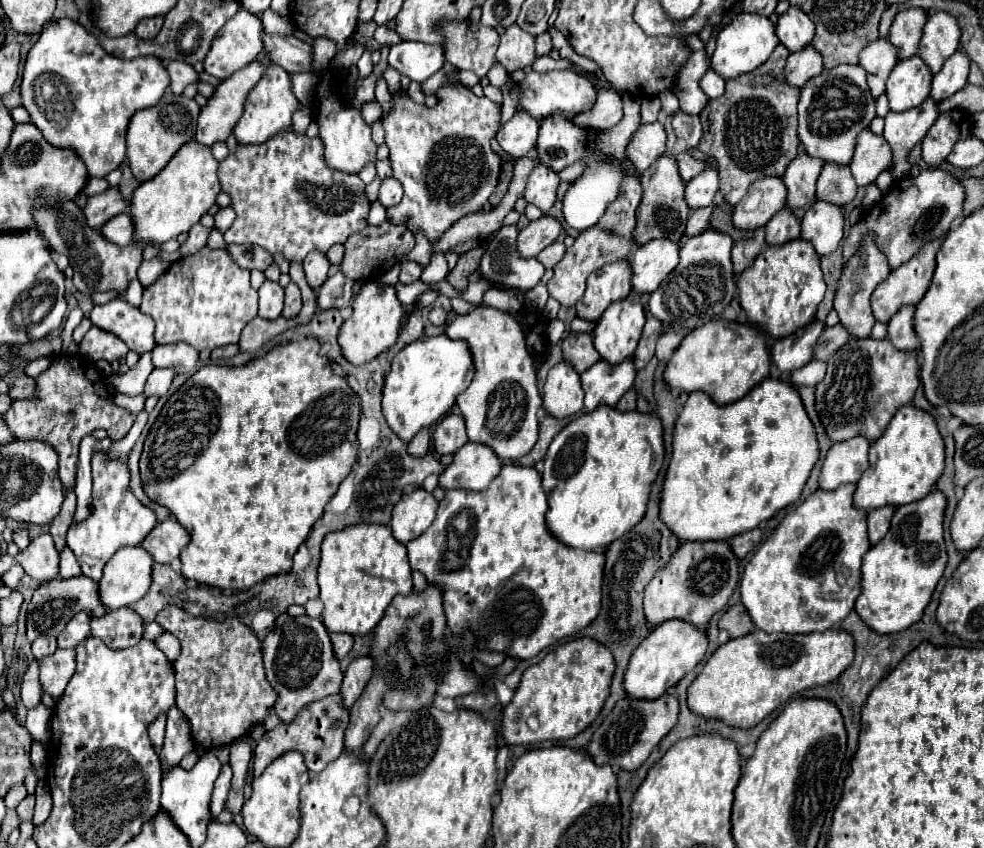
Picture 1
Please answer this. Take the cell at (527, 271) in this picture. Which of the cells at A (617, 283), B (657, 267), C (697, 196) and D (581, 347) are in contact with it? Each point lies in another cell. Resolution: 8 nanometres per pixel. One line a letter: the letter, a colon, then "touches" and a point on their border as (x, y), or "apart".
A: apart
B: apart
C: apart
D: apart

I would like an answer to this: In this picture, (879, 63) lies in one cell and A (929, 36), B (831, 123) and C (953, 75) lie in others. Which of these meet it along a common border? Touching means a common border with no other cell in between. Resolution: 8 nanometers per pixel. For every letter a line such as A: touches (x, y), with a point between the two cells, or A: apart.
A: apart
B: touches (866, 80)
C: apart

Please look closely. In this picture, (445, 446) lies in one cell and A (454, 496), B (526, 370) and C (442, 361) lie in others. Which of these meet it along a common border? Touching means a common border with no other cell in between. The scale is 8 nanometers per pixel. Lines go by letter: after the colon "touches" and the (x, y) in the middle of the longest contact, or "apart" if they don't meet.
A: apart
B: touches (465, 424)
C: touches (440, 418)

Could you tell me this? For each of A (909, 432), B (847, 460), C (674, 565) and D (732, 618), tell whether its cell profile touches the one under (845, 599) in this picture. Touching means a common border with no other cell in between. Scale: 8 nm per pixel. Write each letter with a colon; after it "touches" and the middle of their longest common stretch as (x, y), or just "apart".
A: touches (853, 501)
B: touches (837, 487)
C: touches (740, 575)
D: touches (748, 614)

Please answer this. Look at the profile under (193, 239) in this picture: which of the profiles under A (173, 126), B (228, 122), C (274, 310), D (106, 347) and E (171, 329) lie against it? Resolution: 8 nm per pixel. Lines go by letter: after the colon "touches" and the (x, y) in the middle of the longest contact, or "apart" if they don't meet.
A: apart
B: apart
C: apart
D: apart
E: touches (187, 255)

